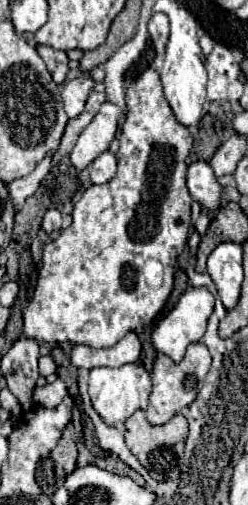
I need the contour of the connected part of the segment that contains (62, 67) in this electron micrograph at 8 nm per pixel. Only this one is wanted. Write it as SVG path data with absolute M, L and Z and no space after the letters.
M37 47L39 55L43 57L49 73L53 75L53 81L57 85L61 85L67 77L67 71L69 71L69 57L65 51L53 51L51 47Z

